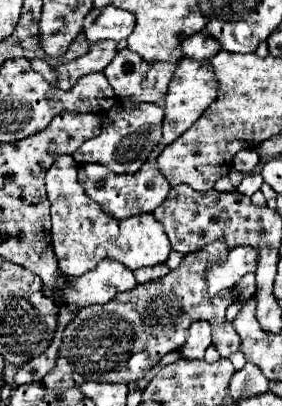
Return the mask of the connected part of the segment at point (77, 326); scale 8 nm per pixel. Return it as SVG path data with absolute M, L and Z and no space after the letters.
M222 240L212 242L202 252L186 256L182 260L180 268L170 270L162 280L150 282L150 284L140 284L132 292L118 294L108 304L86 306L86 308L78 310L74 320L64 328L62 346L60 346L60 352L58 352L58 362L54 366L54 370L50 370L50 374L44 376L42 384L46 388L60 388L60 390L80 386L82 382L90 382L90 380L92 382L112 382L112 384L120 384L120 382L130 384L134 380L140 380L146 374L146 370L156 366L164 354L178 350L186 342L188 326L194 320L206 320L212 326L214 324L230 326L230 322L224 318L224 314L226 314L226 308L234 300L234 290L232 288L222 290L222 294L216 294L214 298L210 298L208 296L208 282L206 282L208 264L224 262L226 254L228 254L228 246Z

